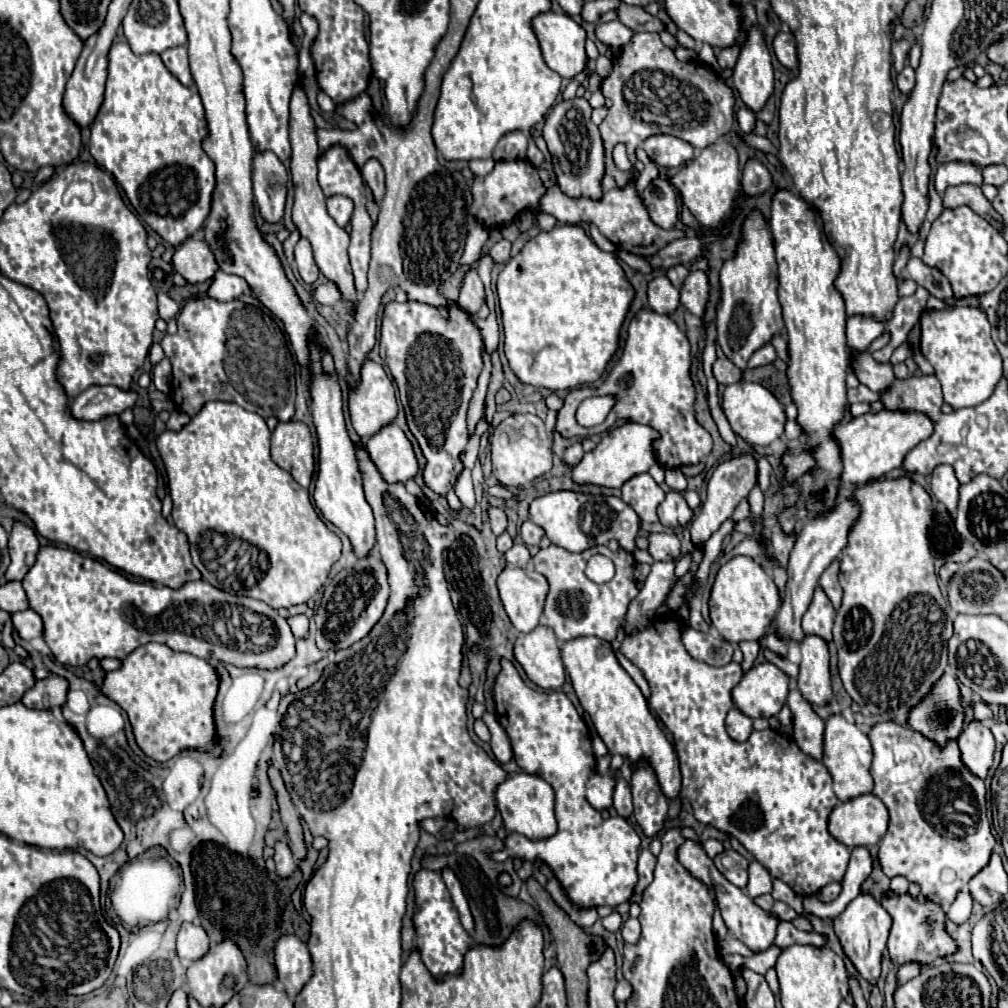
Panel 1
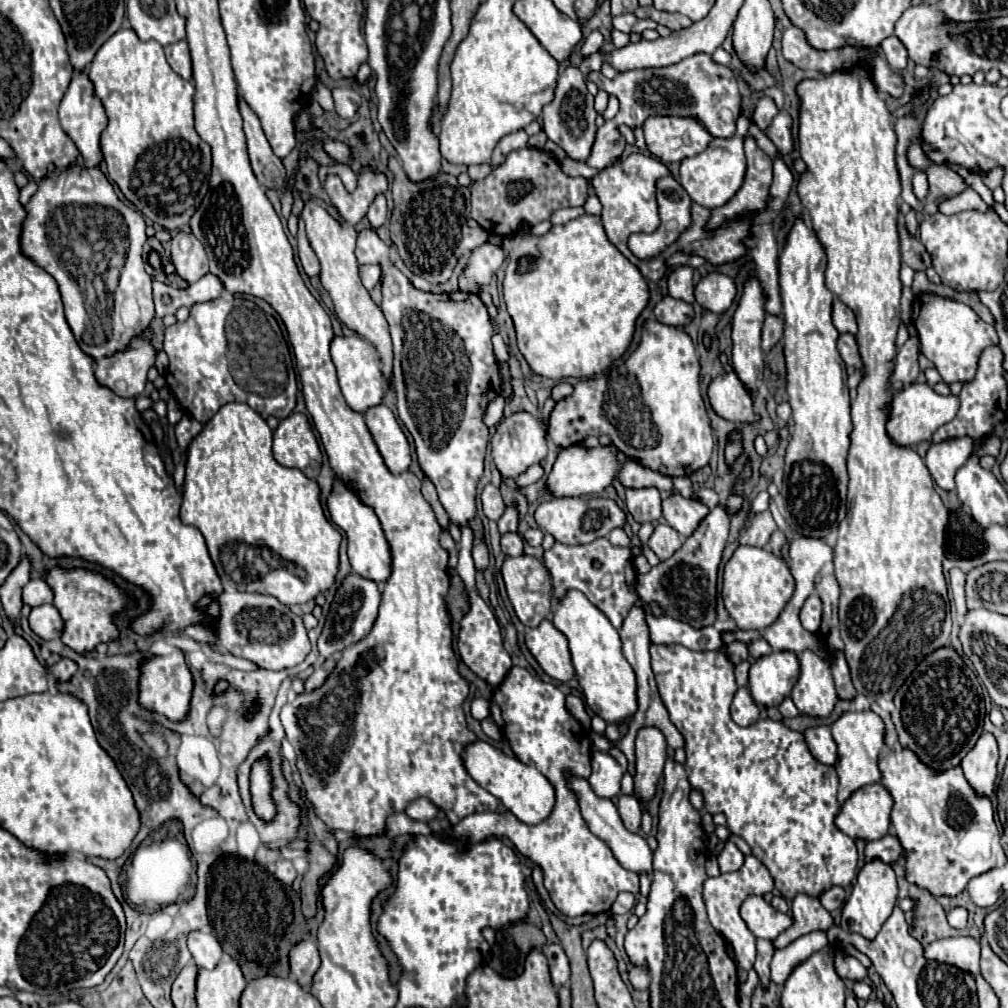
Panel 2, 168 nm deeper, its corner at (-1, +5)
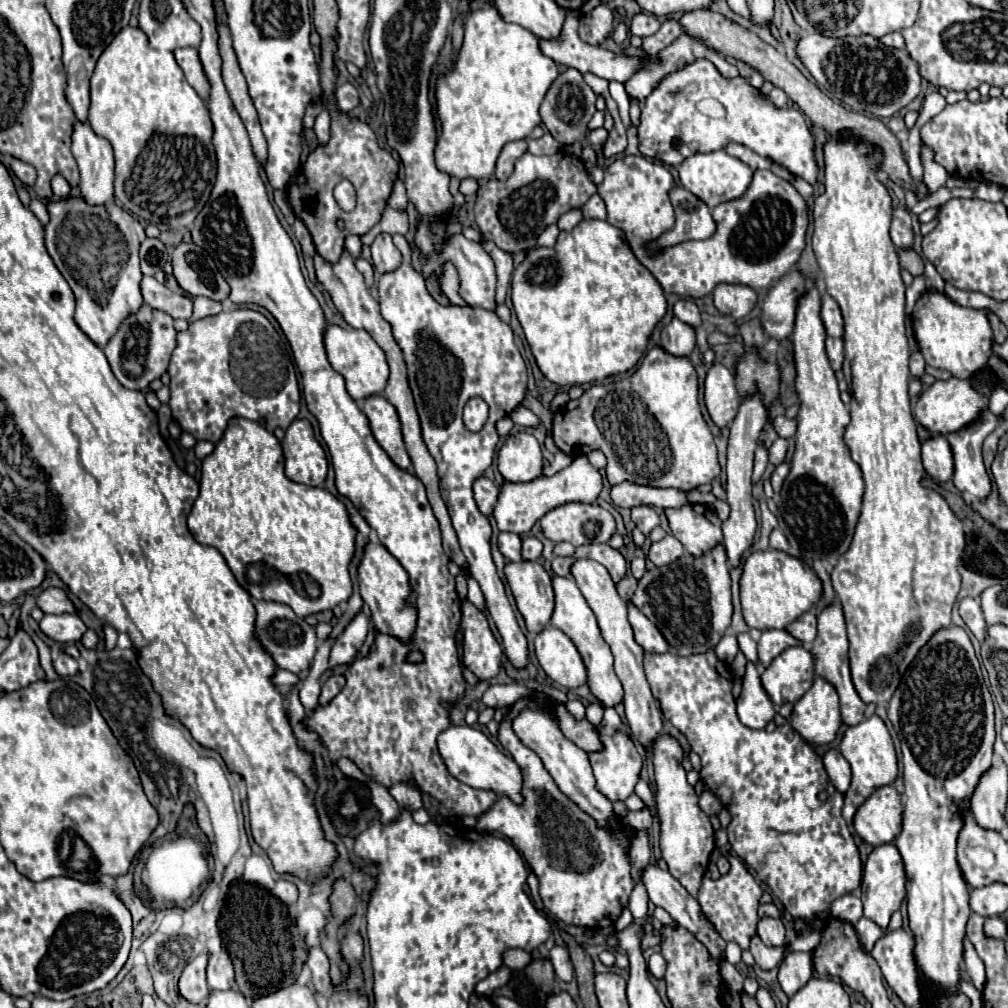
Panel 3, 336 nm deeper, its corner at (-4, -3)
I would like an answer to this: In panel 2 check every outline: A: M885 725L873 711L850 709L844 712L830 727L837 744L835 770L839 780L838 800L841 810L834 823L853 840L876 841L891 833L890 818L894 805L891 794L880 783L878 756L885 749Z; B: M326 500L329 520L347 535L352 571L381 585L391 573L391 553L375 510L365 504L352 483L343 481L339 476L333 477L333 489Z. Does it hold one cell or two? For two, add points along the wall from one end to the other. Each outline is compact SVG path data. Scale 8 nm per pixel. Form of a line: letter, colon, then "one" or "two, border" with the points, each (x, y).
A: two, border (879, 783), (873, 782), (857, 788), (841, 804)
B: one

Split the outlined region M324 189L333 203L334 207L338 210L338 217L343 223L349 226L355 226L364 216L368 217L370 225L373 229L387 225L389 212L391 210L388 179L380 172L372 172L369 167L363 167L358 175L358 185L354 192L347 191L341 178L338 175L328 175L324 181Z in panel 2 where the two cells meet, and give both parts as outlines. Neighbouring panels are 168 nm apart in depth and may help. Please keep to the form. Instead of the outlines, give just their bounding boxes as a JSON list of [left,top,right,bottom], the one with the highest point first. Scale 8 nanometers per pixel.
[[324,167,389,226],[366,194,391,229]]

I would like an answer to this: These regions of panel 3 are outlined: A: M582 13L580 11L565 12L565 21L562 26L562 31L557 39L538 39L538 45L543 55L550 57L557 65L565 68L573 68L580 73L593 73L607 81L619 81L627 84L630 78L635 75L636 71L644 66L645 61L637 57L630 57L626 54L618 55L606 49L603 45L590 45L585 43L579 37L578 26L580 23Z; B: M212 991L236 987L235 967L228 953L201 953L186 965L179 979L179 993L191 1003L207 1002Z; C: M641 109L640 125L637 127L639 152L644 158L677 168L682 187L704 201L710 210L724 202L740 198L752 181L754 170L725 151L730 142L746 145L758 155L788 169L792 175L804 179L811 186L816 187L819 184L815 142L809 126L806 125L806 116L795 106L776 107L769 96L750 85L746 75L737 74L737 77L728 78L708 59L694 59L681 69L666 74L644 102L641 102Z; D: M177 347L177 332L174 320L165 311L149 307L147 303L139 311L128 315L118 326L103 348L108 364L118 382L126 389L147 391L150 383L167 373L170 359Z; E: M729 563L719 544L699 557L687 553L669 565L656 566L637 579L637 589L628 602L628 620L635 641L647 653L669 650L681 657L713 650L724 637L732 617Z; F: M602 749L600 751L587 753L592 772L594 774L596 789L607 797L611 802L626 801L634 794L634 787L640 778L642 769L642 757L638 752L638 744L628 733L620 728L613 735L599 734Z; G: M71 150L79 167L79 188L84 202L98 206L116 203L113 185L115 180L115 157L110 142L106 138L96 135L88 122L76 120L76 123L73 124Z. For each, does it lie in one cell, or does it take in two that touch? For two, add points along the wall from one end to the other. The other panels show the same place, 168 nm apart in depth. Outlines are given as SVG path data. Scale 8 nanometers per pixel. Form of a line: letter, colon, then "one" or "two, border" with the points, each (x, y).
A: one
B: two, border (209, 955), (206, 965), (206, 984), (208, 987)
C: two, border (724, 150), (695, 152), (686, 157), (676, 167)
D: one
E: two, border (630, 602), (655, 624), (670, 649)
F: one
G: one

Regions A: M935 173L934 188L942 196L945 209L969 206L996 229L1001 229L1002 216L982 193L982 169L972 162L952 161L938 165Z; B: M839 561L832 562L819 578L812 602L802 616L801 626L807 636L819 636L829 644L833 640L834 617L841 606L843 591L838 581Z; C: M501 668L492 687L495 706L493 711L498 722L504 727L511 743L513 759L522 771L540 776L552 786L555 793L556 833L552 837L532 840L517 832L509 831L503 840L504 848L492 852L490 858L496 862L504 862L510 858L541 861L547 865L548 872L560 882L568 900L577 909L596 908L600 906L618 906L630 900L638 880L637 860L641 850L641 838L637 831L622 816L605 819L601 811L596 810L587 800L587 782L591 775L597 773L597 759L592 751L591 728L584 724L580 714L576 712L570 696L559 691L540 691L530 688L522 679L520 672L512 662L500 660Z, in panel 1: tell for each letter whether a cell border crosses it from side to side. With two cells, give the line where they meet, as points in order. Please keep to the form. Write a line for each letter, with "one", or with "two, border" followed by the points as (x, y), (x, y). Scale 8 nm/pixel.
A: two, border (980, 186), (974, 183), (959, 183), (950, 186), (943, 195)
B: two, border (819, 585), (827, 598), (836, 611)
C: one

